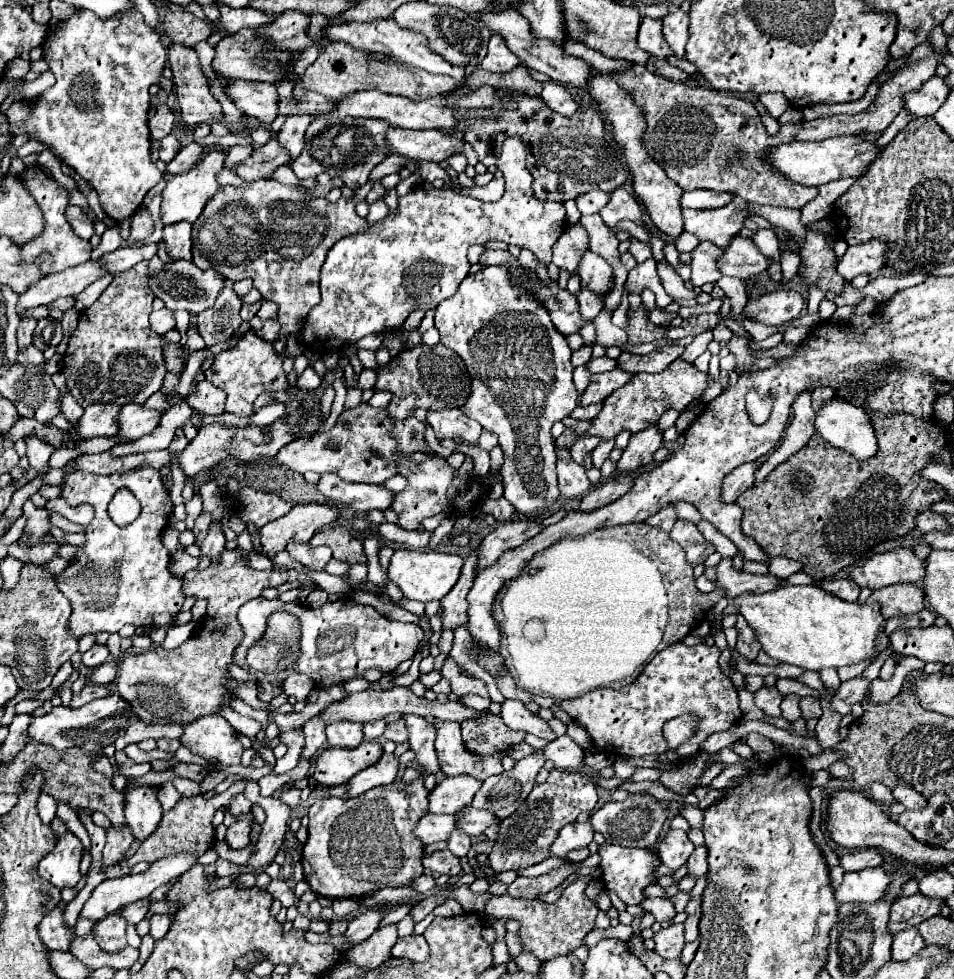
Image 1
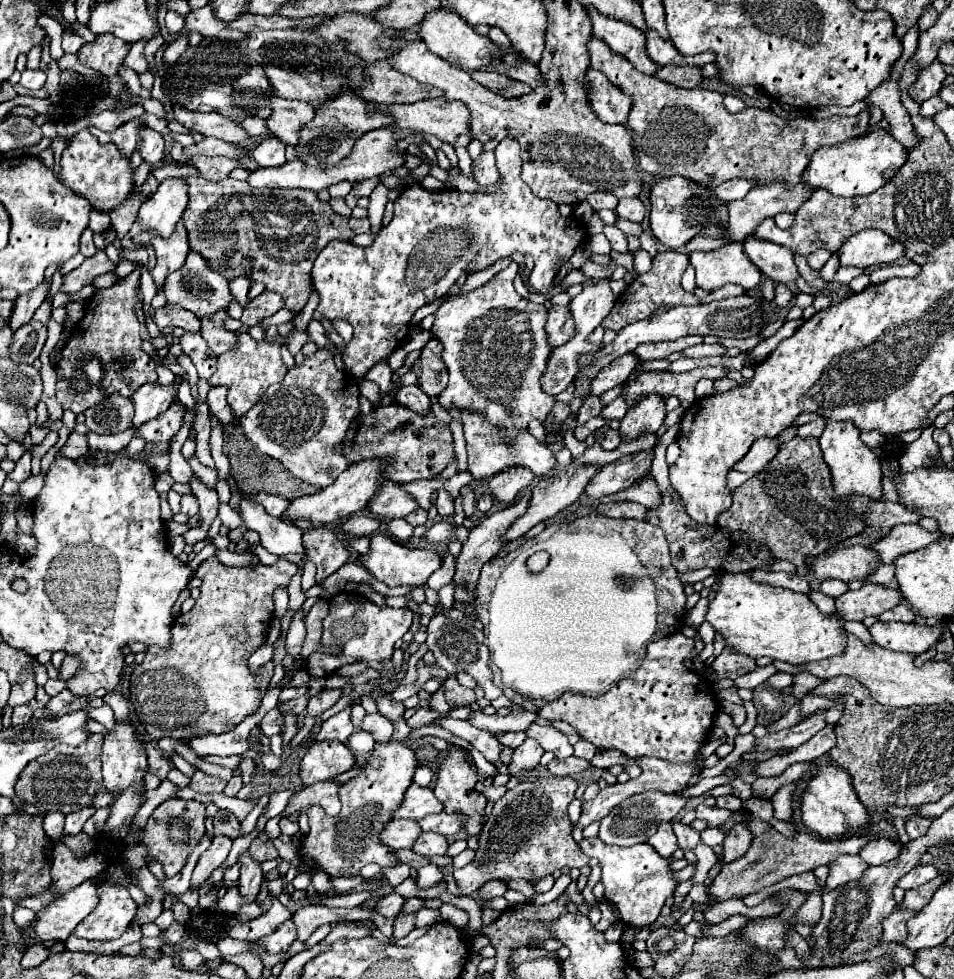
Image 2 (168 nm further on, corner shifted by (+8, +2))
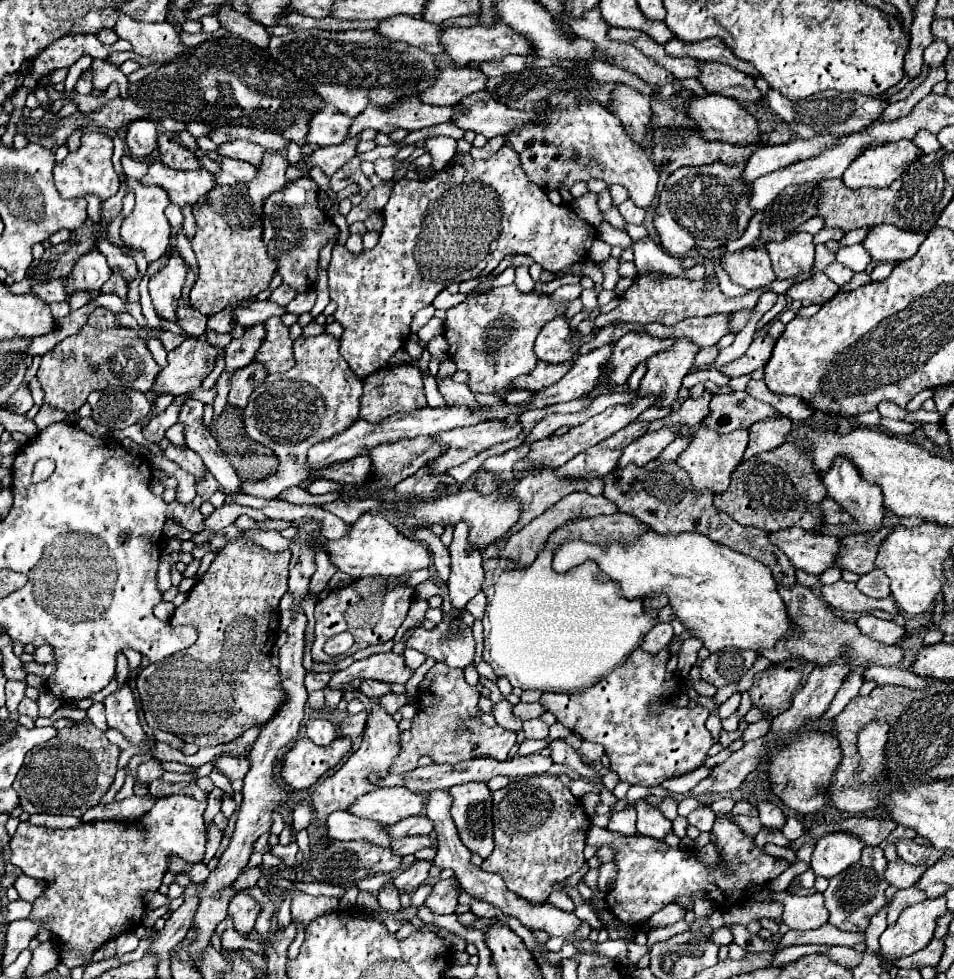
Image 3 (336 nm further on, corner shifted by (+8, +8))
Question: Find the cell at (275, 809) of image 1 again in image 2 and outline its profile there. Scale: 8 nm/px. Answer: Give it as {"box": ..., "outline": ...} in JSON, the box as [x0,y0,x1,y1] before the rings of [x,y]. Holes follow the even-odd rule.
{"box":[238,851,264,903],"outline":[[[248,851],[240,853],[238,863],[240,863],[240,885],[238,885],[238,889],[248,899],[248,903],[252,903],[260,891],[260,881],[264,877],[262,867],[256,859],[250,857]]]}

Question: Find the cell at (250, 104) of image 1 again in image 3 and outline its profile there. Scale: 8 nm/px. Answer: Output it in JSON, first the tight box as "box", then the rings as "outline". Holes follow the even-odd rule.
{"box":[308,105,352,147],"outline":[[[328,105],[326,109],[314,113],[310,121],[310,133],[308,143],[316,143],[320,147],[342,143],[348,135],[348,127],[352,125],[352,119],[338,111],[336,107]]]}

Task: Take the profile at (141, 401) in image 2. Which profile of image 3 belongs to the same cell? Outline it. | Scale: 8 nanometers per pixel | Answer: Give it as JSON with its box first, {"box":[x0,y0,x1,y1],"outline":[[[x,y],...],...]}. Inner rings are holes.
{"box":[154,337,220,395],"outline":[[[188,337],[168,353],[168,367],[158,373],[154,391],[182,395],[200,389],[206,375],[216,367],[218,355],[220,351],[210,341]]]}

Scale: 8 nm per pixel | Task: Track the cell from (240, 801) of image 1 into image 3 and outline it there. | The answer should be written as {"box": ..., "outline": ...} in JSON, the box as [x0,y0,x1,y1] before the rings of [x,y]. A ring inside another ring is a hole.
{"box":[214,757,250,781],"outline":[[[218,757],[214,761],[216,769],[220,773],[224,773],[230,781],[232,779],[244,779],[244,775],[248,773],[250,769],[250,761],[248,757]]]}

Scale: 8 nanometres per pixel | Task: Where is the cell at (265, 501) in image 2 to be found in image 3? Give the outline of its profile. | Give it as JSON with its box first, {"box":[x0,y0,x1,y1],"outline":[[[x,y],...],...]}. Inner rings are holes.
{"box":[308,479,344,495],"outline":[[[318,479],[318,481],[314,481],[310,487],[308,487],[308,491],[312,493],[312,495],[322,495],[322,493],[332,493],[332,491],[340,491],[344,485],[340,485],[340,483],[334,483],[334,481],[326,481],[326,479]]]}

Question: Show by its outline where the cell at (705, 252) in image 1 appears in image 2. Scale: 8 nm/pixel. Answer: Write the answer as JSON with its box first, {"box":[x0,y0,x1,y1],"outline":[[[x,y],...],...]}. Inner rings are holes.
{"box":[690,243,762,291],"outline":[[[728,243],[716,251],[694,251],[690,253],[690,265],[696,269],[696,285],[708,291],[726,283],[736,283],[750,291],[762,283],[762,275],[744,255],[742,243]]]}

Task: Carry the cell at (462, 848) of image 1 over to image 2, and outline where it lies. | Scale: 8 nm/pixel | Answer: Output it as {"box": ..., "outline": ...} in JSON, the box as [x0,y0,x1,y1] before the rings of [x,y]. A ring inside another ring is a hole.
{"box":[414,833,450,857],"outline":[[[422,833],[418,837],[418,841],[414,843],[414,851],[420,853],[420,855],[426,855],[426,857],[434,857],[434,855],[446,855],[450,843],[446,837],[440,837],[438,833]]]}

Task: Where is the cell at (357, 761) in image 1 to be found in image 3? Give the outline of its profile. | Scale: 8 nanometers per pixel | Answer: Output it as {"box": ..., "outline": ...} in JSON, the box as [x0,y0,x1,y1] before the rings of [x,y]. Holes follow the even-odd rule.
{"box":[280,737,350,791],"outline":[[[338,737],[328,747],[320,747],[310,739],[300,739],[284,755],[280,775],[294,791],[310,789],[326,771],[334,769],[350,749],[350,737]]]}

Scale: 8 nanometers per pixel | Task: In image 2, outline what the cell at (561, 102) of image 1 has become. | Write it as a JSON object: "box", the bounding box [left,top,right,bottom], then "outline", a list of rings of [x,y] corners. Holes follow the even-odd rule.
{"box":[506,63,544,89],"outline":[[[520,63],[518,67],[512,67],[506,75],[512,77],[512,79],[518,79],[518,81],[528,81],[528,85],[532,89],[544,85],[544,77],[534,63]]]}

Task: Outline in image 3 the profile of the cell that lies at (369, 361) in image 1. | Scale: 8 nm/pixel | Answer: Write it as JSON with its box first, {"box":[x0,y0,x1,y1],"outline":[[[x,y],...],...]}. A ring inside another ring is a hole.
{"box":[405,333,423,359],"outline":[[[415,333],[410,335],[408,342],[405,345],[405,349],[412,359],[417,359],[422,355],[423,347],[418,343],[418,336]]]}

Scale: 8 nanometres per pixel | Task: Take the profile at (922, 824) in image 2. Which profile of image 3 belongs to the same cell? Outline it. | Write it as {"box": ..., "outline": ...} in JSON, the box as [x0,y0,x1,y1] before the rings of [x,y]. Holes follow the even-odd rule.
{"box":[888,825,916,845],"outline":[[[898,825],[898,827],[896,827],[888,837],[892,839],[892,845],[894,845],[894,843],[896,843],[896,839],[914,839],[914,837],[916,837],[916,831],[914,831],[914,829],[910,829],[910,827]]]}

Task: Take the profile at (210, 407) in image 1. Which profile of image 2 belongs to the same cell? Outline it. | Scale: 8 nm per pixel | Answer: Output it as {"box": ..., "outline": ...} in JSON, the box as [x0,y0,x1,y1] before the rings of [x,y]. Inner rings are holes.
{"box":[206,387,234,423],"outline":[[[210,387],[206,397],[208,409],[214,417],[218,417],[220,423],[232,423],[234,415],[230,413],[230,407],[226,403],[226,387]]]}

